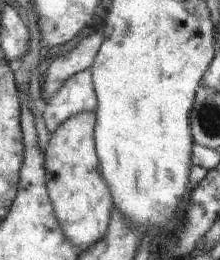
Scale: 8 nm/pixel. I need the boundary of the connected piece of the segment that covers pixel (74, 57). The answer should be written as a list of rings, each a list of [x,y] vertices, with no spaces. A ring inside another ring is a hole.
[[[106,16],[102,18],[102,28],[92,32],[90,36],[82,38],[82,40],[76,45],[74,50],[64,54],[62,58],[56,58],[48,70],[46,70],[46,76],[42,78],[42,88],[44,92],[41,92],[41,104],[44,105],[51,101],[51,98],[55,96],[59,88],[75,74],[82,71],[88,71],[94,64],[96,55],[98,54],[100,45],[104,40]]]

